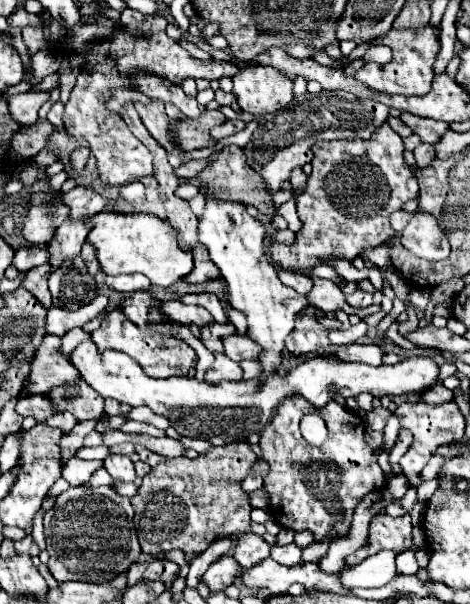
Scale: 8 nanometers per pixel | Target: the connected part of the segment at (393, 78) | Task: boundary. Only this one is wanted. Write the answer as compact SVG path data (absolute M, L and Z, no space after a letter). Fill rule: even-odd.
M430 24L426 28L410 30L410 28L390 28L390 34L382 36L373 41L373 44L381 44L392 48L394 60L386 66L378 64L368 64L368 86L378 92L386 94L404 94L404 96L418 96L418 94L428 94L430 84L434 78L434 62L440 52L440 30L432 28ZM386 88L396 88L396 90L386 90Z

